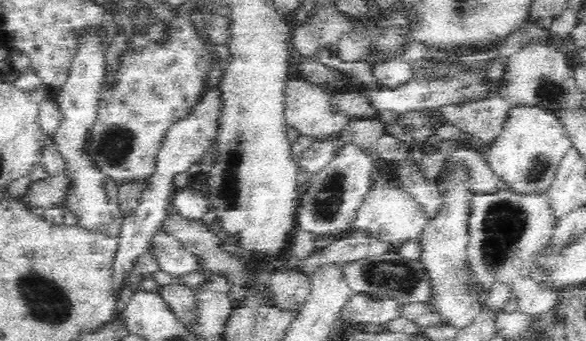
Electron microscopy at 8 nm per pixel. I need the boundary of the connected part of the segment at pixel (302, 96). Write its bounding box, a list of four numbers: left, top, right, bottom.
[285,71,353,139]

